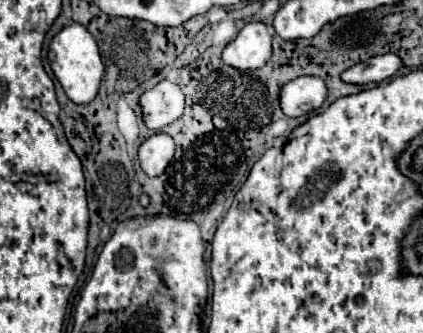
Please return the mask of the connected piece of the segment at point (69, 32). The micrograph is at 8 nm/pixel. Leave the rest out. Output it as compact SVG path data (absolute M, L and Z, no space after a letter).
M73 22L53 36L53 40L49 44L49 52L53 56L51 58L51 70L57 76L57 80L61 82L65 94L75 104L91 102L99 90L99 82L103 76L103 62L101 62L99 48L97 48L93 34L83 24Z

